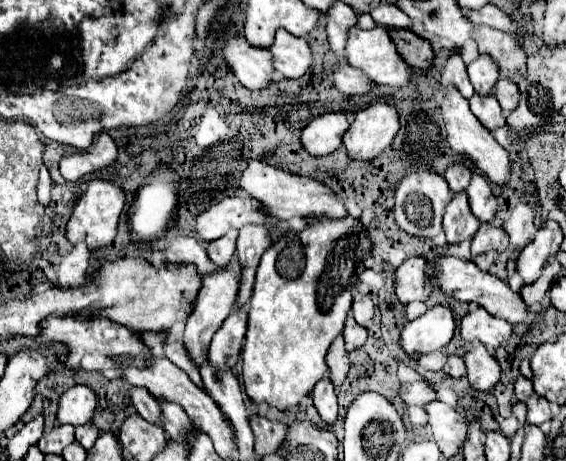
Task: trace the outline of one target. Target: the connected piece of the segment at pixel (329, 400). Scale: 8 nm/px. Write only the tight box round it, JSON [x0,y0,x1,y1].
[312,378,338,424]

